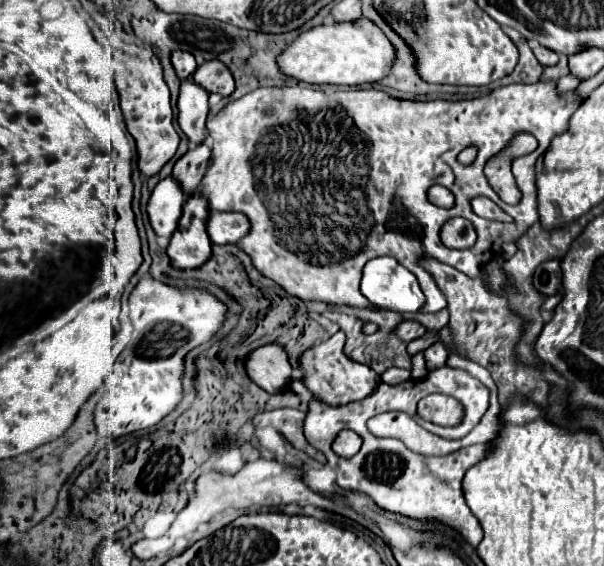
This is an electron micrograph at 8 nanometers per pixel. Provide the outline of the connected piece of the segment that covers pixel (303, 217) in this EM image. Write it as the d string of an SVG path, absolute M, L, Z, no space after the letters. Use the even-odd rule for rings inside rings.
M548 79L548 81L538 81L538 83L516 83L516 85L506 85L506 87L498 87L494 89L492 93L488 95L482 95L482 97L476 97L476 99L464 99L464 101L442 101L442 99L434 99L434 101L408 101L408 99L394 99L390 97L388 93L384 91L378 91L378 89L314 89L314 87L298 87L298 85L292 85L292 87L260 87L260 89L254 89L246 95L242 95L240 99L234 99L230 101L214 119L208 121L208 131L210 131L210 137L214 139L214 145L212 145L212 159L210 159L210 165L206 169L206 175L200 183L200 191L204 193L204 197L208 199L210 203L210 211L240 211L244 215L248 215L250 223L252 223L252 229L250 233L238 241L238 245L252 257L254 265L270 279L274 279L278 285L282 285L290 295L298 297L298 299L304 299L304 301L326 301L326 303L336 303L336 305L350 305L350 307L370 307L370 301L364 299L364 295L358 291L360 287L360 279L362 279L362 269L364 269L364 263L368 263L368 259L374 259L378 255L392 255L398 263L402 263L404 267L408 267L416 279L418 279L419 285L426 297L425 305L420 309L422 313L438 313L442 309L446 309L447 301L444 299L444 295L440 293L440 289L436 287L432 275L428 271L424 271L420 267L420 257L436 257L438 261L444 261L452 267L456 267L458 271L470 275L472 279L478 277L478 271L480 271L480 265L486 265L488 261L492 261L494 257L498 257L500 253L500 245L502 243L512 243L512 241L518 241L530 225L536 223L536 185L534 185L534 163L536 159L548 149L550 141L564 133L568 129L568 119L572 117L572 113L584 103L584 99L576 93L576 91L566 91L566 93L558 93L556 89L556 81L554 79ZM518 131L528 131L528 133L534 133L534 137L538 139L538 149L530 155L524 155L524 157L518 157L514 159L512 163L512 173L514 173L514 179L516 179L516 185L520 189L522 199L518 205L508 205L504 203L498 193L490 187L486 175L484 175L484 163L494 155L498 153L512 137L514 133ZM470 143L476 143L478 147L478 157L472 165L462 165L456 161L456 155L468 147ZM432 185L444 185L446 189L452 191L452 195L456 197L456 203L452 209L442 209L442 207L436 207L434 203L428 201L428 189ZM476 195L488 195L492 201L496 201L506 213L510 213L514 217L514 223L498 223L498 221L488 221L488 219L482 219L478 217L474 211L472 211L472 205L470 201L476 197ZM452 217L464 217L468 221L472 221L476 233L478 233L478 239L476 239L476 245L470 247L470 249L462 249L462 251L454 251L454 249L448 249L442 245L440 241L440 227L446 223L446 219L452 219Z

